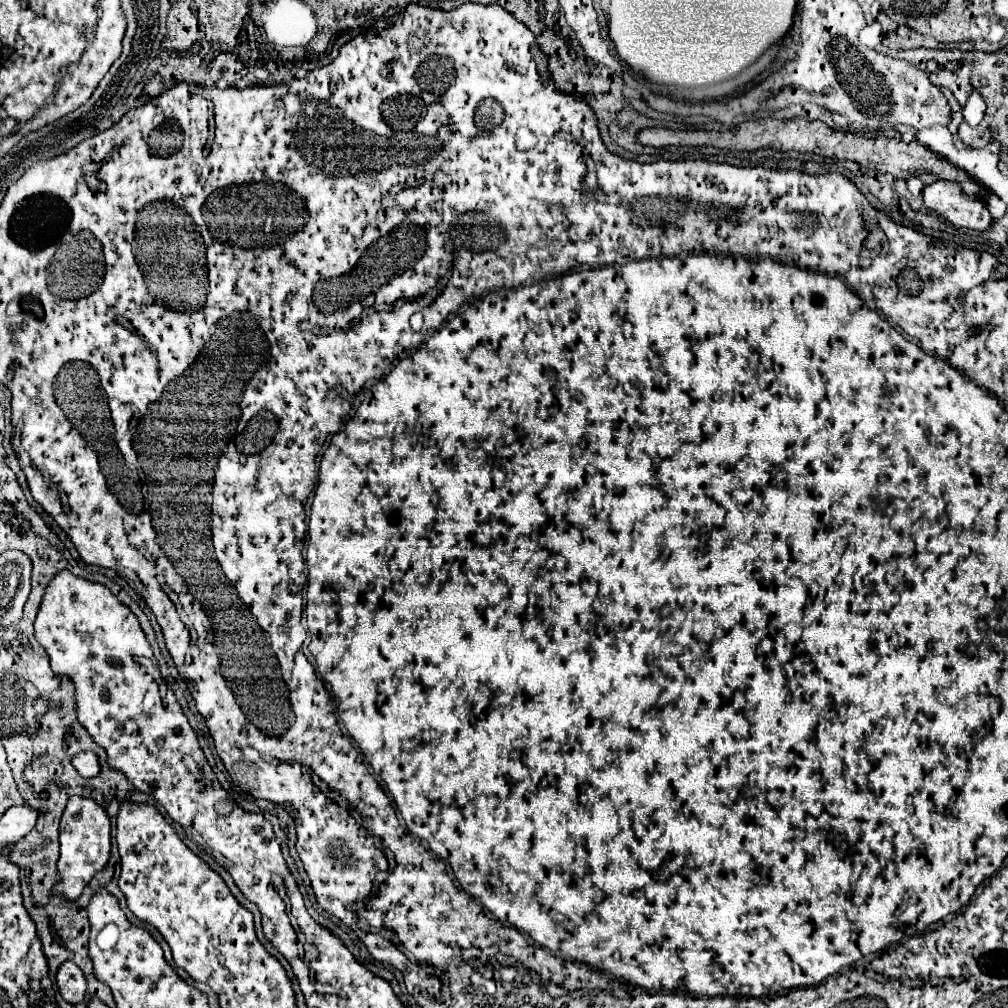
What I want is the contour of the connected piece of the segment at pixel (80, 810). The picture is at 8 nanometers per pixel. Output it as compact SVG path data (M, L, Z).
M70 796L60 820L58 872L62 876L62 882L56 886L56 892L64 894L70 900L76 900L90 882L90 878L106 866L108 858L110 858L110 818L106 810L92 798Z

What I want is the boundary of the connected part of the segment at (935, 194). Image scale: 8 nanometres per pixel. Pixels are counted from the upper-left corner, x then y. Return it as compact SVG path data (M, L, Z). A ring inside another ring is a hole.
M936 180L934 184L924 188L924 204L926 208L942 214L954 226L972 228L972 230L988 230L992 224L992 216L982 200L968 196L960 184L948 180Z

